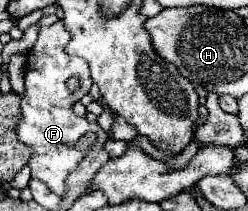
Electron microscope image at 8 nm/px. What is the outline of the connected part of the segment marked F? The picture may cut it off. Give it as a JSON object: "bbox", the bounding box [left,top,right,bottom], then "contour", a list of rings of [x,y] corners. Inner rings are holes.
{"bbox":[17,21,108,195],"contour":[[[56,21],[50,27],[40,29],[38,41],[30,51],[30,63],[26,65],[26,95],[22,97],[22,119],[17,127],[17,135],[22,143],[30,145],[34,149],[28,165],[32,167],[32,177],[46,183],[56,195],[64,195],[64,181],[70,171],[76,169],[76,165],[86,155],[82,149],[78,149],[74,143],[88,131],[94,131],[98,135],[98,141],[94,147],[104,147],[108,141],[106,131],[98,123],[88,123],[82,117],[76,117],[72,113],[72,103],[80,101],[92,85],[88,63],[72,57],[64,51],[68,45],[68,31],[60,21]],[[78,77],[80,87],[76,91],[68,89],[68,79]]]}

